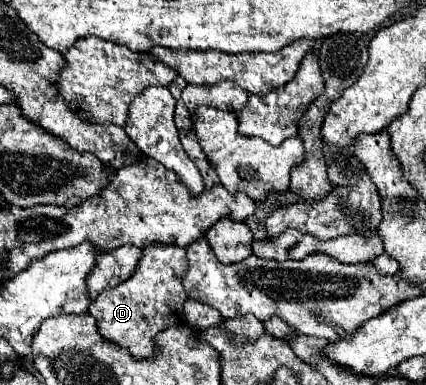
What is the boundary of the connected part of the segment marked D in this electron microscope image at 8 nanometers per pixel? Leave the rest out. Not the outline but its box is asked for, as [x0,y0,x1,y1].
[88,244,188,358]

